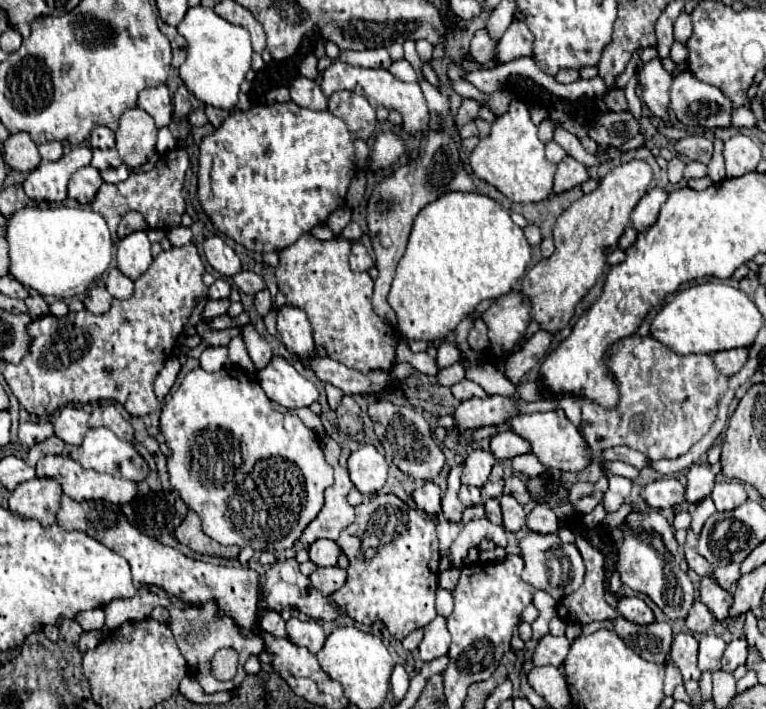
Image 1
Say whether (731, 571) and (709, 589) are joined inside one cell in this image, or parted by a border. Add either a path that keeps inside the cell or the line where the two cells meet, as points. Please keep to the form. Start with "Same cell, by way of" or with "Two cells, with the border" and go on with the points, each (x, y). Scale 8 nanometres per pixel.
Two cells, with the border (712, 572), (713, 575), (716, 577), (716, 580), (718, 580), (718, 582), (720, 583), (720, 586), (724, 588), (724, 590), (730, 591)

